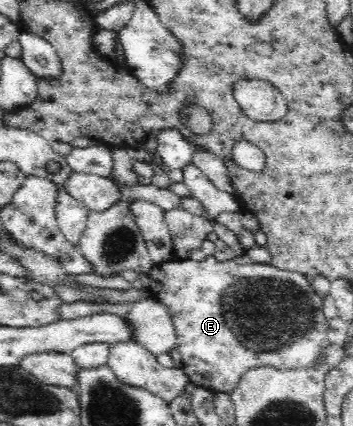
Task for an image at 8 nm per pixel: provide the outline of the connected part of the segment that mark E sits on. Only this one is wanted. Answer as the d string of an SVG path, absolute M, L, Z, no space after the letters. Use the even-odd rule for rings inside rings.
M245 254L244 256L235 257L223 262L218 261L214 256L208 256L207 259L203 259L203 261L195 261L189 257L179 261L170 259L165 263L154 265L149 270L148 276L149 279L151 279L151 283L148 287L151 297L159 300L163 306L167 308L167 312L171 313L171 320L173 320L177 333L177 350L179 350L181 354L181 367L183 367L184 373L194 385L206 388L213 393L222 392L231 394L238 387L243 375L254 367L270 365L271 367L285 370L312 366L325 355L325 349L330 345L327 337L329 329L328 320L323 313L323 299L316 294L310 279L301 273L285 271L271 264L263 265L257 263Z

